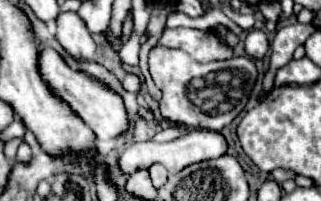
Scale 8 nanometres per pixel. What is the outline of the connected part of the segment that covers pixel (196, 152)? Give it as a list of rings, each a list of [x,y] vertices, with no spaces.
[[[193,129],[189,135],[169,141],[169,143],[157,143],[157,141],[145,141],[145,143],[131,143],[119,157],[119,165],[123,173],[135,173],[139,169],[149,169],[153,163],[161,163],[167,167],[169,173],[177,173],[185,169],[187,165],[217,159],[227,153],[227,141],[217,131],[205,131],[205,129]]]

